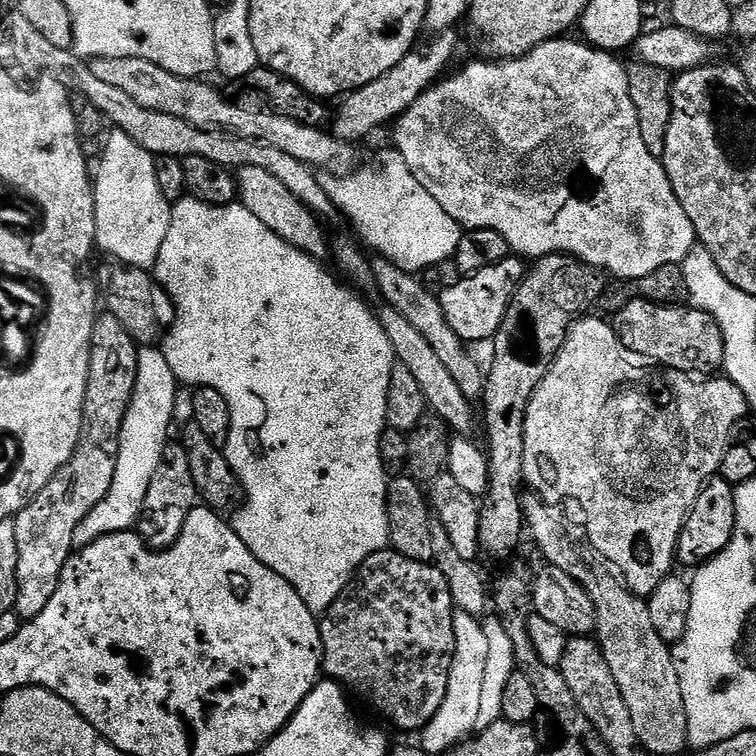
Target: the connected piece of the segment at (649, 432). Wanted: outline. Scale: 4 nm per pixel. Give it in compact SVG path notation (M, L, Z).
M599 315L591 316L581 318L572 325L566 342L561 346L560 353L556 355L556 360L552 363L551 370L546 374L546 378L542 378L538 390L534 390L532 401L526 410L524 478L527 487L535 495L541 496L553 506L559 505L559 500L577 500L584 507L584 520L588 523L586 535L590 543L620 571L620 575L623 576L624 582L631 592L647 598L654 590L658 590L658 582L673 575L672 564L677 563L676 547L678 538L682 534L682 526L686 522L698 494L704 489L704 483L711 476L719 473L720 463L724 460L724 452L728 449L730 430L734 430L734 422L749 415L750 409L742 390L727 378L713 378L707 384L697 387L692 384L691 378L684 380L684 376L673 375L672 372L660 374L656 368L642 370L626 355L626 349L618 338L615 327L609 321L607 324L606 321L599 320L599 318L604 319Z

